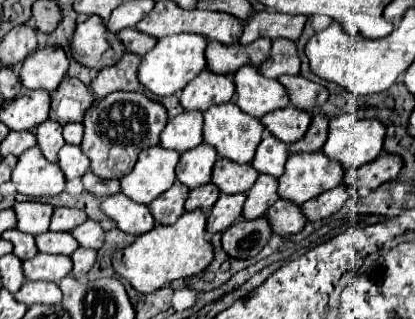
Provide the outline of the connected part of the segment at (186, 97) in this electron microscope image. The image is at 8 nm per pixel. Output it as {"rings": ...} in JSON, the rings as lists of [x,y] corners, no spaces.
{"rings":[[[202,71],[194,81],[190,81],[182,95],[180,105],[184,111],[206,111],[212,105],[222,105],[232,101],[234,85],[230,75],[216,75],[212,71]]]}

